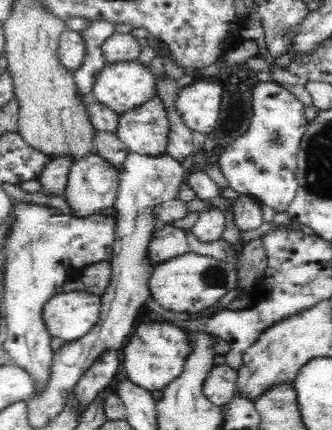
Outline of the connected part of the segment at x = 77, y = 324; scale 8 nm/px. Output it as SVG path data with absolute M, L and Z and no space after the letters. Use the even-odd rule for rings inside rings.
M86 290L53 295L43 305L42 317L52 337L71 342L84 337L100 317L101 299Z

